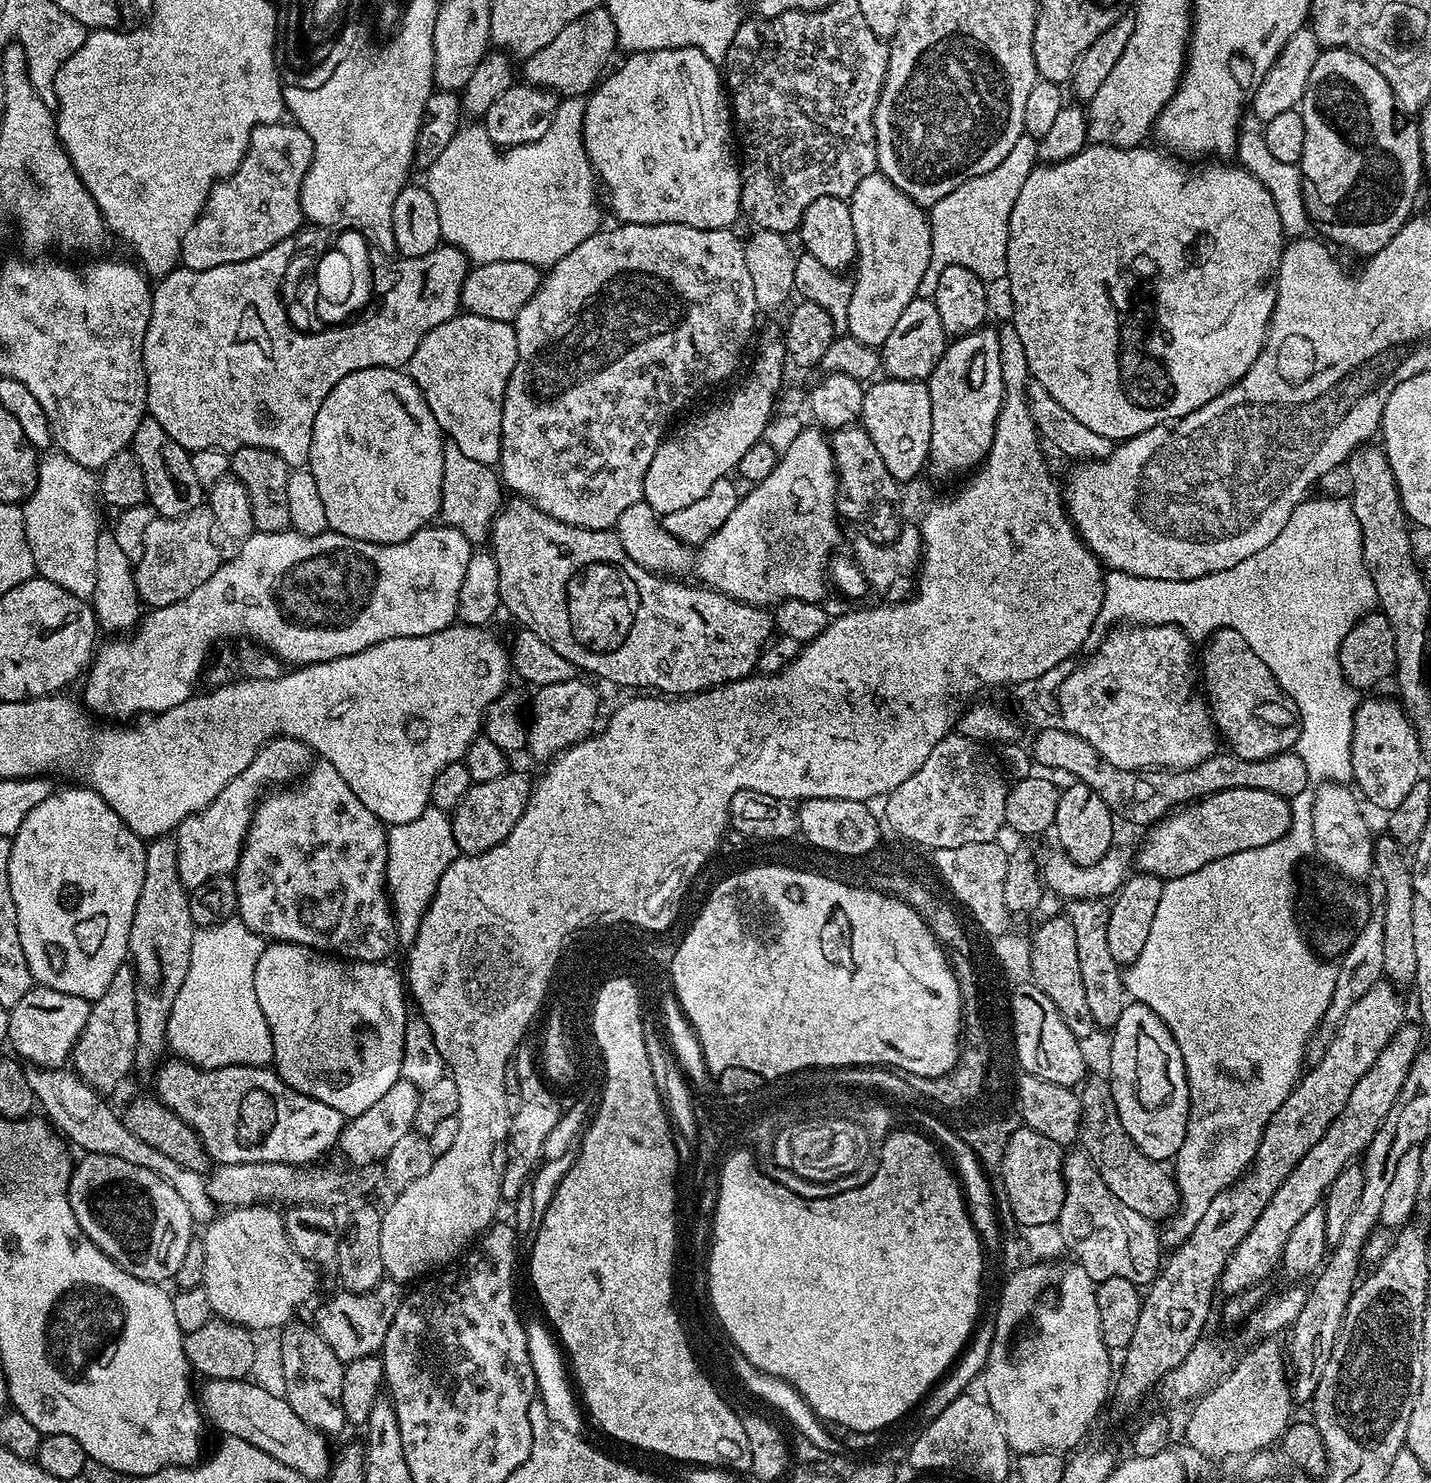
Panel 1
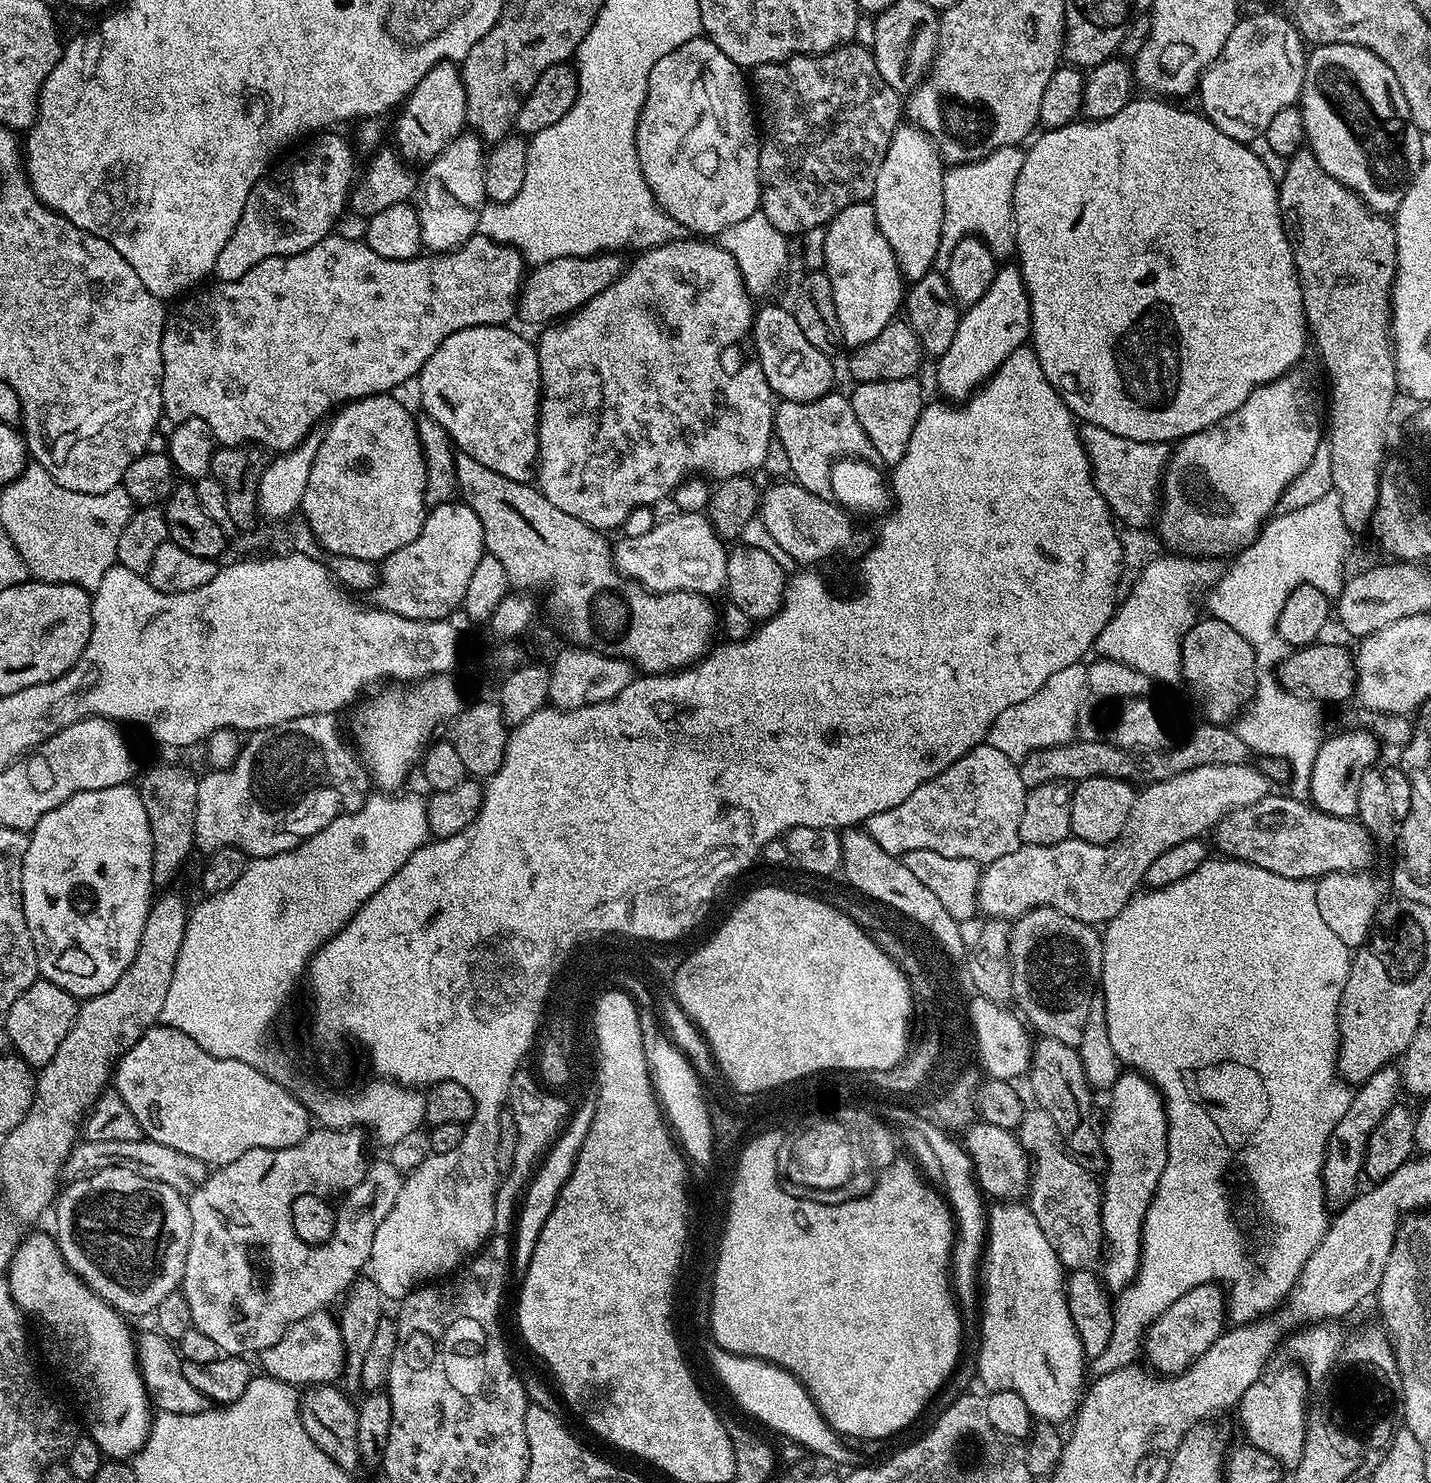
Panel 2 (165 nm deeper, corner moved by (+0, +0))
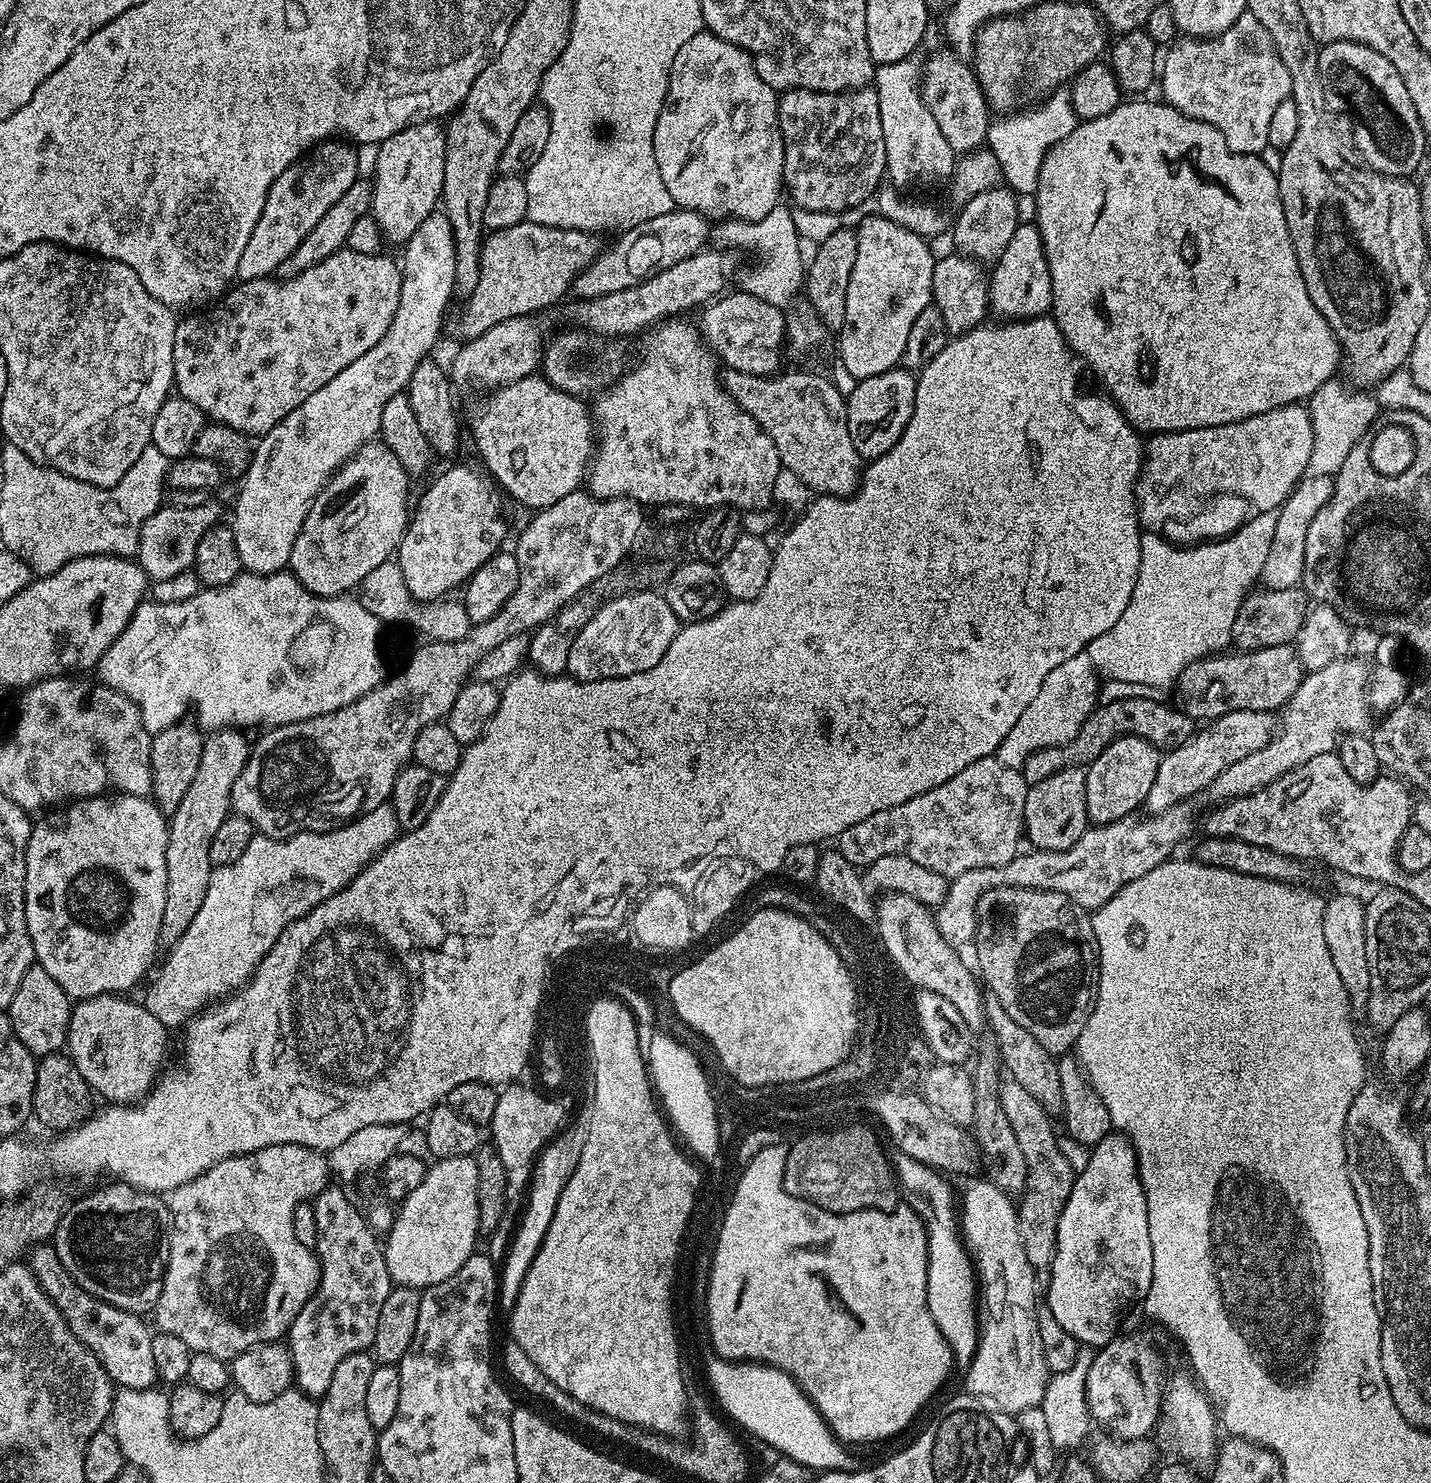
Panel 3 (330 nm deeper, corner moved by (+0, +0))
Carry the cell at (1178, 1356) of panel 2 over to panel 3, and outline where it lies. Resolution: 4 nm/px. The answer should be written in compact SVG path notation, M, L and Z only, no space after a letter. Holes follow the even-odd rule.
M1121 1335L1111 1340L1105 1348L1099 1349L1093 1355L1090 1374L1086 1378L1086 1398L1088 1410L1093 1421L1096 1420L1105 1428L1105 1433L1111 1434L1118 1440L1143 1440L1149 1435L1148 1431L1157 1427L1160 1419L1160 1402L1166 1387L1166 1371L1164 1360L1144 1340L1136 1336Z

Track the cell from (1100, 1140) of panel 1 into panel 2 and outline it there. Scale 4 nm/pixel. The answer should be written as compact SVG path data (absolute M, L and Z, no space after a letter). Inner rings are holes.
M1040 1036L1032 1045L1032 1066L1026 1073L1026 1081L1032 1087L1035 1103L1054 1118L1063 1147L1068 1150L1083 1168L1100 1170L1105 1167L1104 1145L1101 1133L1088 1121L1088 1107L1092 1104L1093 1089L1082 1070L1082 1058L1077 1049L1058 1042L1058 1038Z

